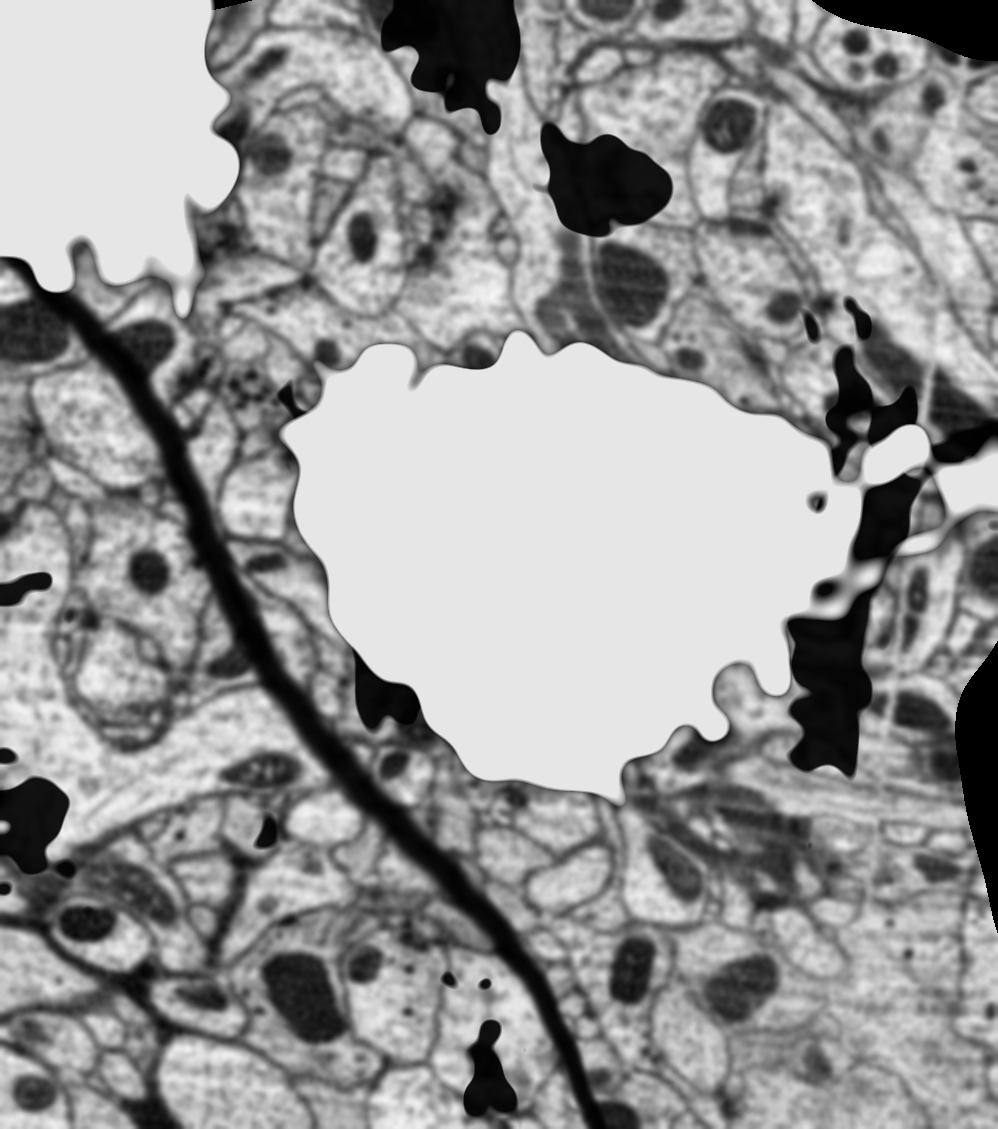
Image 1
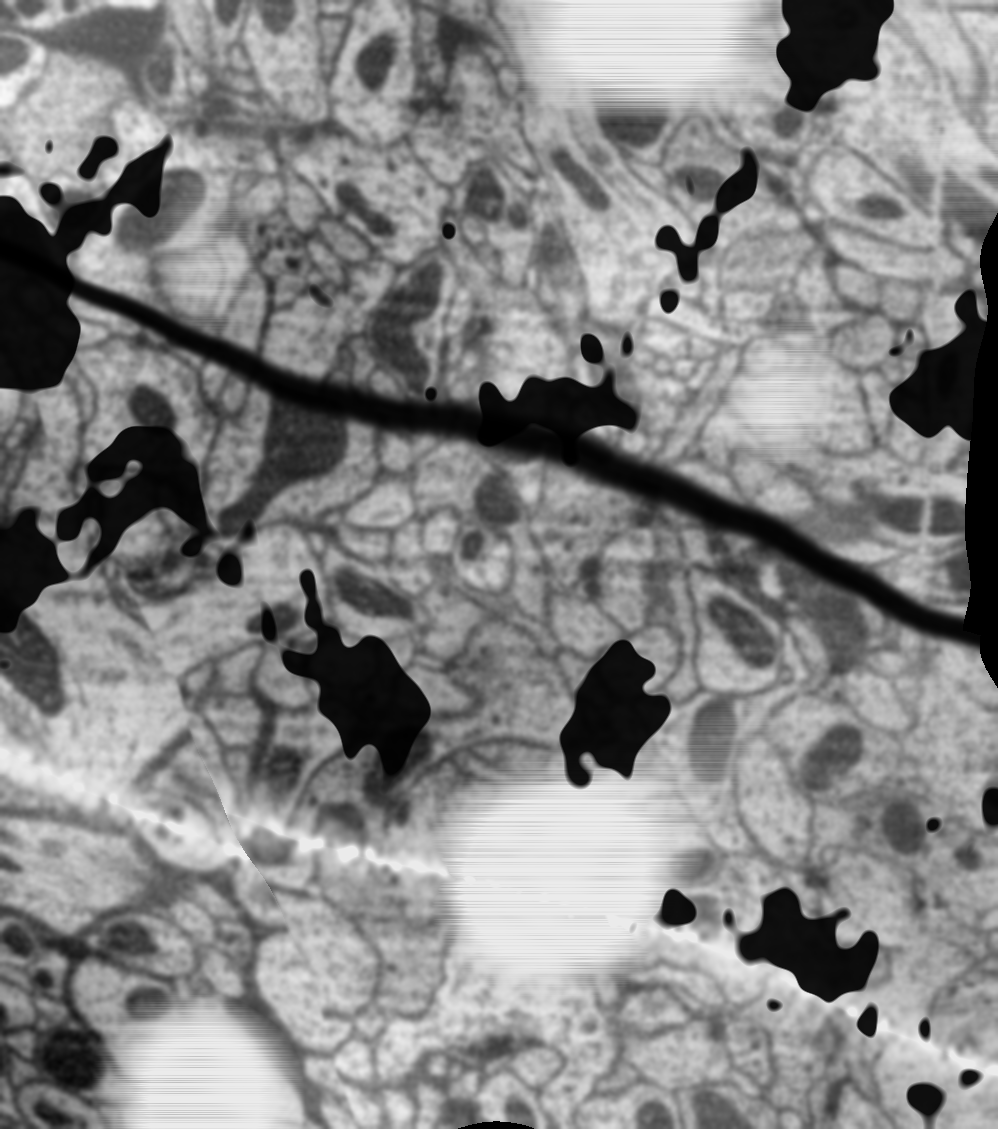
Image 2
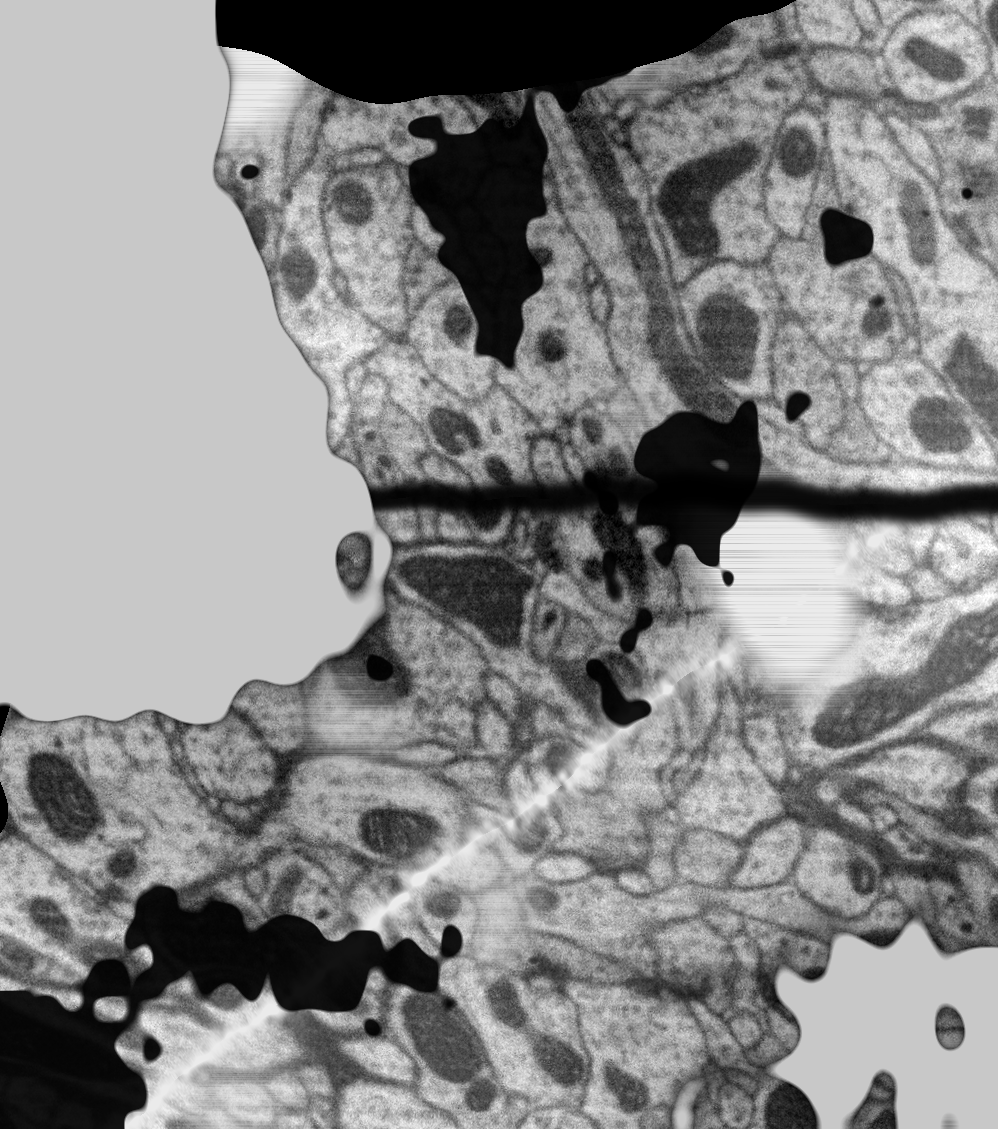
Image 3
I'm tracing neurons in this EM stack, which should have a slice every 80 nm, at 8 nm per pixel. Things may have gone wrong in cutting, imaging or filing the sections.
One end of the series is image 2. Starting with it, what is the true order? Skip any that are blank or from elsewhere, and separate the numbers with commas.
2, 1, 3

